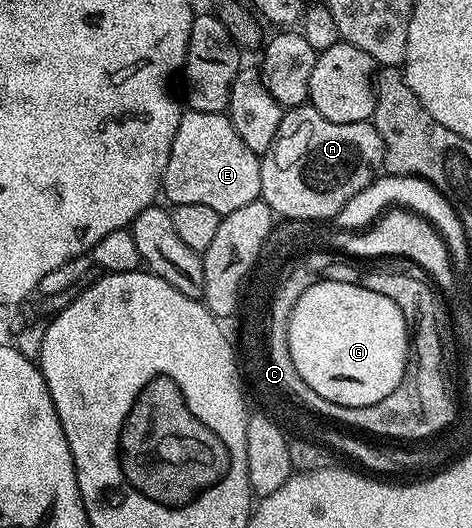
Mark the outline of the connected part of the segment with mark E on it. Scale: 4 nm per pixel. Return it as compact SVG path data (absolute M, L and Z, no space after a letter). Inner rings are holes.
M185 111L166 162L163 199L168 199L172 206L210 206L210 210L225 216L246 206L246 202L261 199L260 162L261 157L238 138L238 130L234 130L224 112Z

